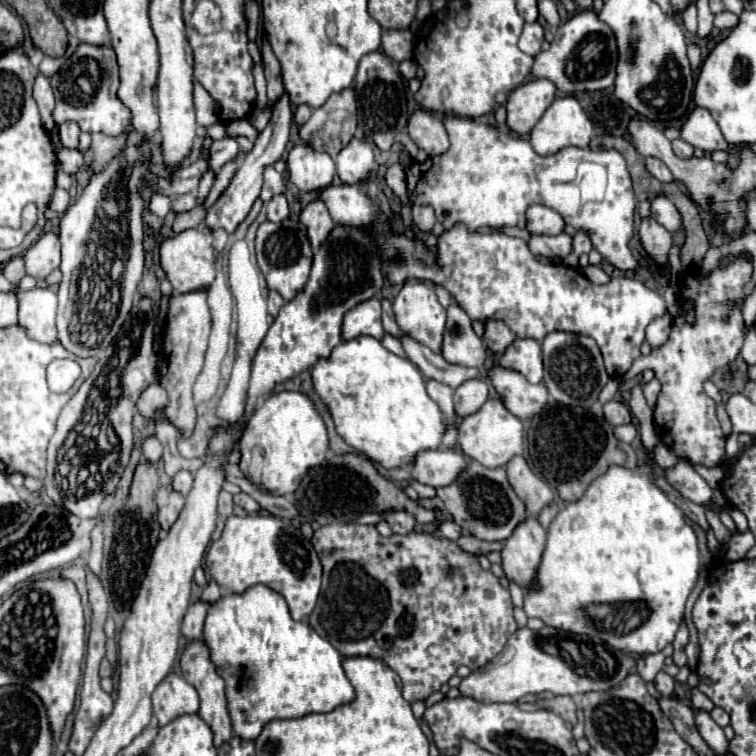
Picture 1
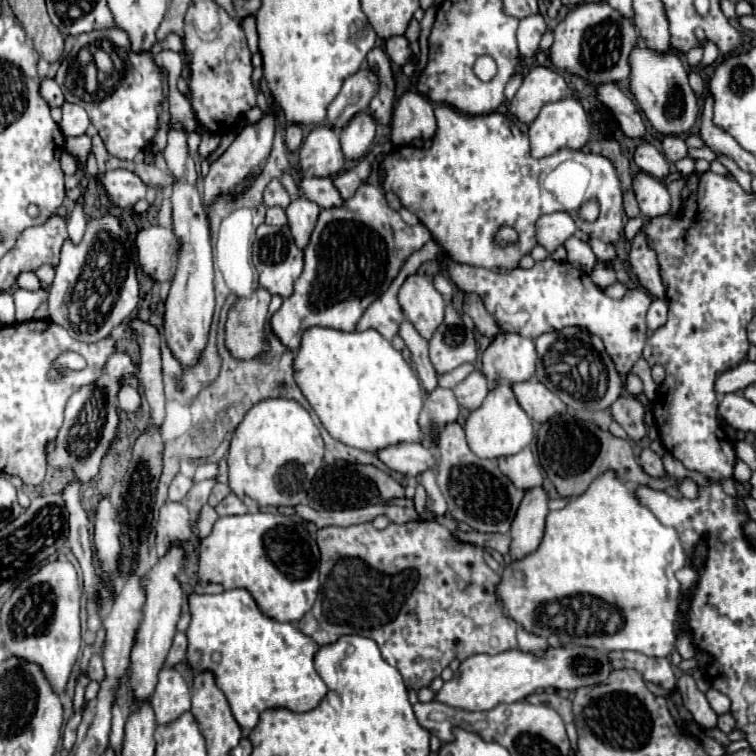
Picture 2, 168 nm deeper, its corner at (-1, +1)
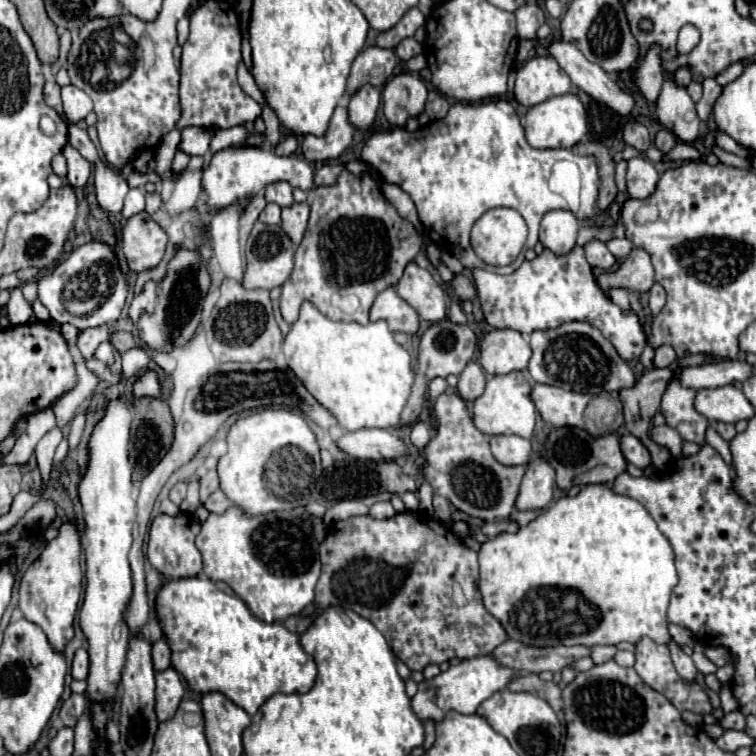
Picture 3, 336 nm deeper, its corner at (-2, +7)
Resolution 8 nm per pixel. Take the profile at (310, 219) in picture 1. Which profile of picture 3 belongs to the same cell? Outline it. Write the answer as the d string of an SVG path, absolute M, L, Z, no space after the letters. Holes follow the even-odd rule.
M294 203L292 207L282 209L282 229L284 229L284 233L288 233L294 247L304 237L306 223L308 223L308 213L310 213L308 203Z

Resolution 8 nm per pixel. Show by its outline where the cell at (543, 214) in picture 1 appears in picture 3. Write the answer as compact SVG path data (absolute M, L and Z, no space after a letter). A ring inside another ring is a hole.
M550 211L540 225L540 243L556 255L570 253L576 245L580 223L572 211Z

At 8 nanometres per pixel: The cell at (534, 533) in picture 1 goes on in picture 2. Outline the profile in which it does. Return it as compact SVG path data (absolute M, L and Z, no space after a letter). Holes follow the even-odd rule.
M541 487L531 489L525 493L519 511L511 523L511 549L509 555L513 561L519 561L533 553L545 533L545 519L547 519L547 495Z

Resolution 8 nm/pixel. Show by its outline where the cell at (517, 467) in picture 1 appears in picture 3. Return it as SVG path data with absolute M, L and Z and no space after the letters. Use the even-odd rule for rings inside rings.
M496 435L490 437L490 451L504 465L526 465L532 459L532 445L524 437Z

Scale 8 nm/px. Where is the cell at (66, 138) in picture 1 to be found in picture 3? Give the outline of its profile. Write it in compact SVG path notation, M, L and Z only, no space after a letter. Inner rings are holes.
M76 85L62 87L62 103L64 103L64 113L70 119L70 123L84 119L92 111L92 99Z

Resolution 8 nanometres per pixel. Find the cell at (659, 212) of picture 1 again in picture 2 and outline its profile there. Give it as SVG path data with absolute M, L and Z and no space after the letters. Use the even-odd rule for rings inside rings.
M635 173L633 181L637 203L645 217L661 217L671 213L671 195L659 179L647 173Z

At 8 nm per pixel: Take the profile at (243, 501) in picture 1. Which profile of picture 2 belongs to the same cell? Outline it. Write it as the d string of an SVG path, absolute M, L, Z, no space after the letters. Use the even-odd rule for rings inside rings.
M231 493L231 495L227 495L227 497L215 507L215 511L217 511L219 515L241 515L241 513L247 513L249 507L247 507L235 493Z

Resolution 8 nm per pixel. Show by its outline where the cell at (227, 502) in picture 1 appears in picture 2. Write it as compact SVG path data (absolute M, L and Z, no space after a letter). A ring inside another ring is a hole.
M217 483L215 485L215 489L213 489L213 493L211 493L211 497L209 497L209 505L211 507L217 507L227 495L231 493L231 489L229 489L229 485L223 485L223 483Z

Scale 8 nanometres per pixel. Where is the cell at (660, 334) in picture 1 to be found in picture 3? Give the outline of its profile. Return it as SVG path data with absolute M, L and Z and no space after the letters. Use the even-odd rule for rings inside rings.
M654 283L652 289L648 291L648 295L650 295L650 309L652 309L652 315L658 315L660 309L664 307L664 303L666 303L666 291L664 291L664 287L662 287L660 283Z

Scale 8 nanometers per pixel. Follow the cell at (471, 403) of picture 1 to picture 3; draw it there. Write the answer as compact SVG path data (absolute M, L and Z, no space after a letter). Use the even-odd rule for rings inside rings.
M470 361L464 371L458 377L458 395L462 399L470 399L474 401L476 397L480 397L484 393L484 385L486 385L486 373L482 369L480 363Z

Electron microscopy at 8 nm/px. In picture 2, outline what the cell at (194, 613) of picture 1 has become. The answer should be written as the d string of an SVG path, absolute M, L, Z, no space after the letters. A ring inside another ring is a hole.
M177 633L175 635L175 641L173 641L173 647L167 655L167 665L177 665L179 661L183 661L187 655L187 635L185 633Z

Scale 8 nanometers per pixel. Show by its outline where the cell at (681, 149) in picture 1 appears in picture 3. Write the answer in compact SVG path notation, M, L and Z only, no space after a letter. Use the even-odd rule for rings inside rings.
M660 129L660 131L656 133L656 137L654 137L654 147L658 147L662 153L670 151L674 145L676 145L676 139L674 139L674 135L672 135L668 129Z

